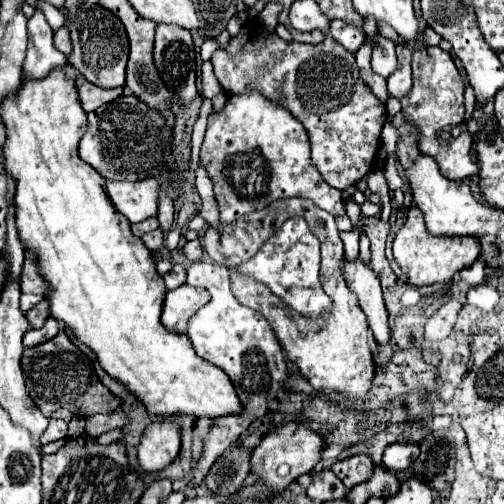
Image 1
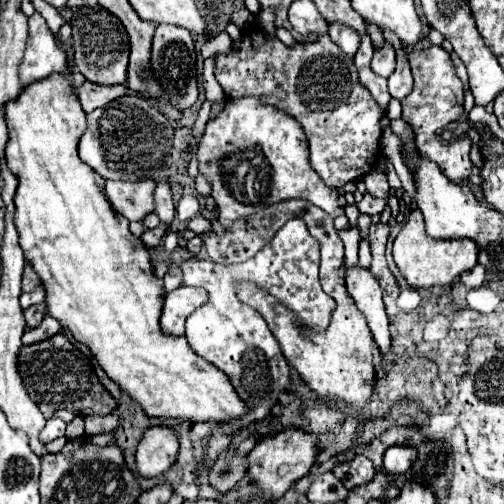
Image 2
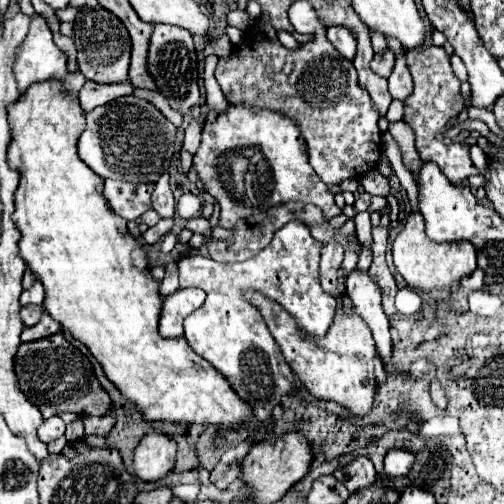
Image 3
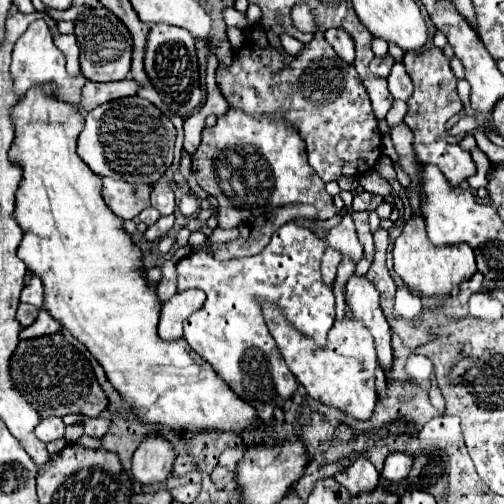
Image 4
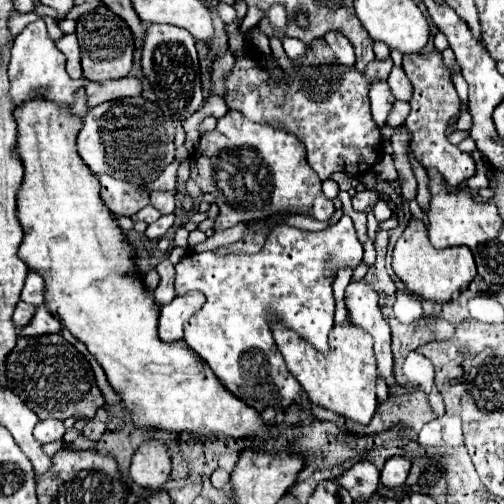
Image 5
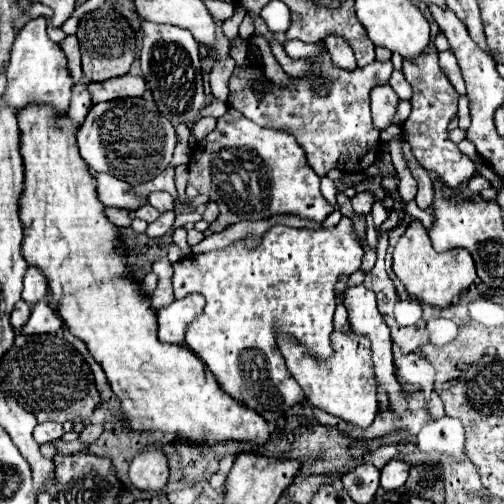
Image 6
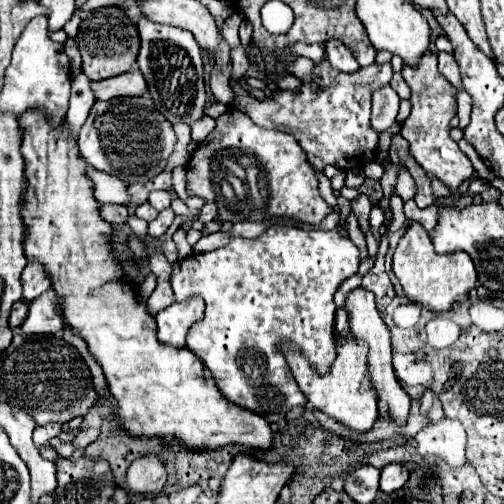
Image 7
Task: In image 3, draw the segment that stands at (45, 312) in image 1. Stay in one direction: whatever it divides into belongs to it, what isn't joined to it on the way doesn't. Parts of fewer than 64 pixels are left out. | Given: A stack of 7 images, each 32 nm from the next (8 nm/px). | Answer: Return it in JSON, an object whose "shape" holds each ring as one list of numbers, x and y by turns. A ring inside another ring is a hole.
{"shape":[[24,306,20,310,20,316,22,316,26,326,34,326,42,314,44,314,44,306]]}

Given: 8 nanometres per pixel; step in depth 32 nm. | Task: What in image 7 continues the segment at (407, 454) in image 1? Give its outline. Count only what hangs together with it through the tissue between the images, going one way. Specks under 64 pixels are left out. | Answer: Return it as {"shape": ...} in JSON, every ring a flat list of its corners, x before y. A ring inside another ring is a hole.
{"shape":[[392,462,388,466,382,468,382,474,380,474,380,488,390,494,394,490,400,490,408,480,408,468,404,464,398,464,398,462]]}

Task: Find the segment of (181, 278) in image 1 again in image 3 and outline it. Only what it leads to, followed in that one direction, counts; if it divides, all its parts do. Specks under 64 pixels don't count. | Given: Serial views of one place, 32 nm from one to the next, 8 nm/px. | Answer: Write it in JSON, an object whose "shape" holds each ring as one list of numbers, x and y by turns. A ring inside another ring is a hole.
{"shape":[[176,262,166,264,166,276,162,280,162,296,170,296,172,292,178,290,178,266]]}

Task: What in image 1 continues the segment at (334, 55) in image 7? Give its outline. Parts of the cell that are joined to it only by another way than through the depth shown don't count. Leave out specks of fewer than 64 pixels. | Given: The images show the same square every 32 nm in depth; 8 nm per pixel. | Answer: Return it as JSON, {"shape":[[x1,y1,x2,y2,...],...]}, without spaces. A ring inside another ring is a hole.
{"shape":[[332,20,332,24,330,24,330,34,332,34,348,52,356,52,356,50,362,46,364,38,366,38,366,34,364,34,360,28,356,28,356,26,348,24,348,22,342,22,342,20]]}

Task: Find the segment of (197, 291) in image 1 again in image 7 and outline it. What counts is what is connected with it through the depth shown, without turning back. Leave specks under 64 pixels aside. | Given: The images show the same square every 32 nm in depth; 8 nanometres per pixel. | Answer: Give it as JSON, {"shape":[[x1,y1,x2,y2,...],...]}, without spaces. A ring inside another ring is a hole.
{"shape":[[190,296,188,302,174,302,168,308,156,314,158,322,158,340,170,346,184,348,184,338,188,334,188,326,200,320,204,314,204,300,200,296]]}

